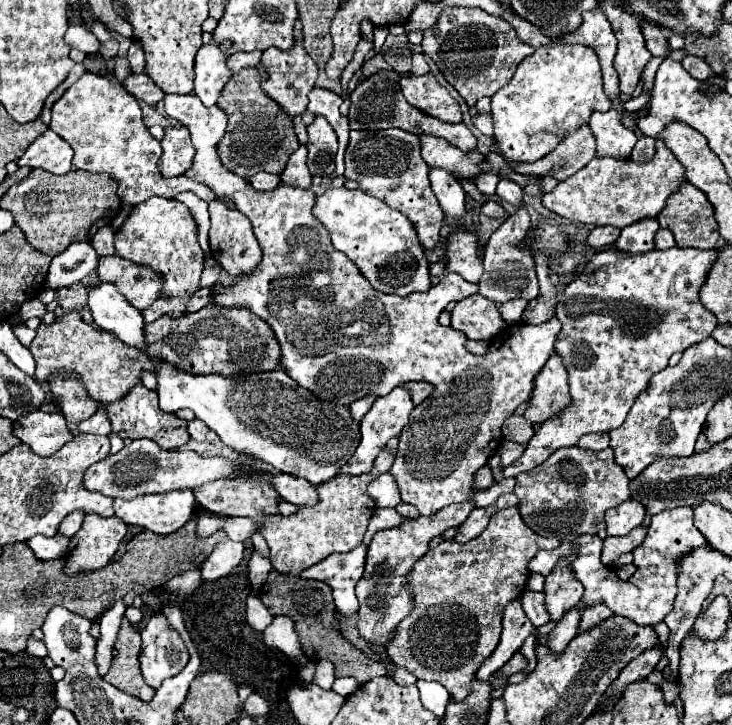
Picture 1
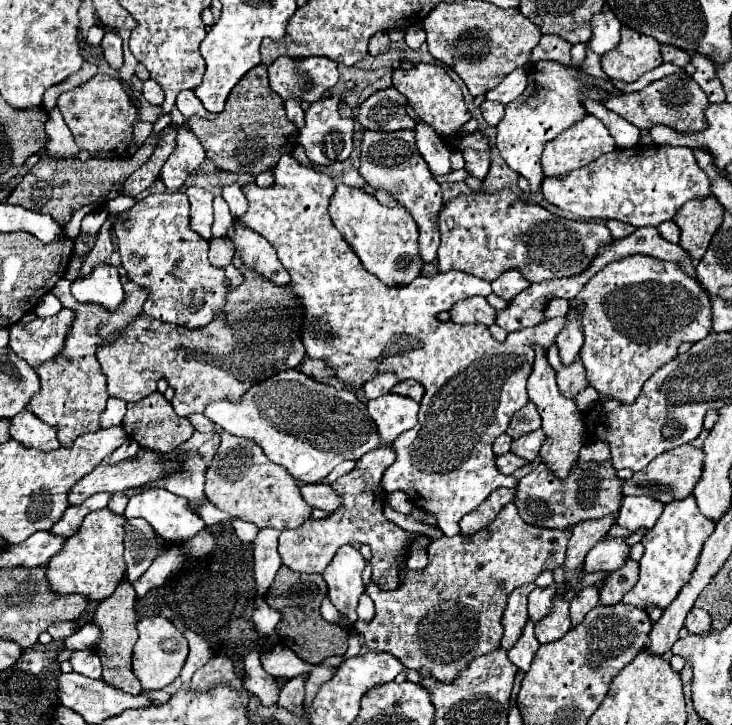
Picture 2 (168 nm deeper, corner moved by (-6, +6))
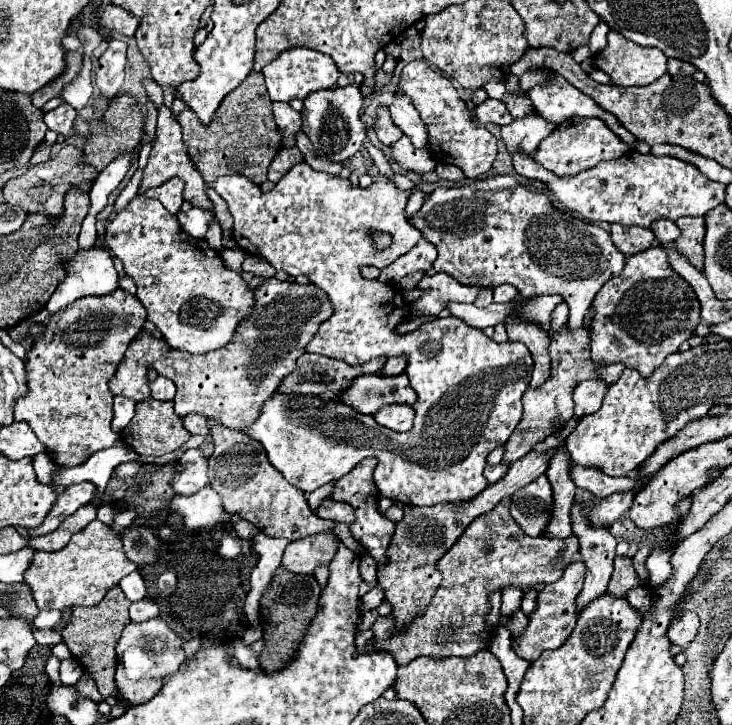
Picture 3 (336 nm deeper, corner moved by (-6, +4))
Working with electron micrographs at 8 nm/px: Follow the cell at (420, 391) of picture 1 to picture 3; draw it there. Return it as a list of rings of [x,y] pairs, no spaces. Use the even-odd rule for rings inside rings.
[[[379,373],[359,375],[351,381],[351,385],[337,395],[337,399],[357,413],[375,415],[385,405],[413,405],[417,395],[413,393],[409,379],[405,373],[397,377],[385,377]]]

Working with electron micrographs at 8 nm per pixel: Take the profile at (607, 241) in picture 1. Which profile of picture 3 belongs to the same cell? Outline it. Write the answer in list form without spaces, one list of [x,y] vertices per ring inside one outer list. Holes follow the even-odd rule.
[[[613,223],[611,225],[611,237],[613,237],[615,247],[627,257],[631,257],[635,253],[641,253],[655,243],[655,237],[653,237],[651,229],[635,227],[635,225],[627,227],[627,225]]]

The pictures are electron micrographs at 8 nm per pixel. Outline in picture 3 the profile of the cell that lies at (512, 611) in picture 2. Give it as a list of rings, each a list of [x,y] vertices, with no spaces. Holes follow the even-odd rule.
[[[505,587],[505,589],[501,589],[501,599],[503,599],[501,615],[503,615],[503,617],[509,617],[509,615],[513,615],[515,611],[519,611],[521,597],[523,597],[523,591],[517,589],[517,587]]]

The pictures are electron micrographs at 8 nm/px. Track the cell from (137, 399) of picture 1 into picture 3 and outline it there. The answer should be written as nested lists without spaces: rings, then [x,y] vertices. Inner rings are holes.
[[[145,399],[145,401],[137,403],[135,417],[121,431],[121,441],[127,443],[141,457],[145,457],[145,455],[165,455],[165,453],[177,451],[183,443],[187,443],[189,437],[191,435],[183,427],[183,419],[173,411],[173,401],[155,401],[155,399]]]

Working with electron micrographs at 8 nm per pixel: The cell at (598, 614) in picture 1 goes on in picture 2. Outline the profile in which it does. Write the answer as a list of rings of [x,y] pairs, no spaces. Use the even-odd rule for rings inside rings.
[[[627,559],[625,567],[613,571],[609,575],[607,583],[601,587],[599,603],[601,605],[617,605],[621,601],[621,597],[625,595],[625,591],[629,591],[633,587],[633,583],[637,581],[637,571],[639,571],[639,563],[633,559]]]

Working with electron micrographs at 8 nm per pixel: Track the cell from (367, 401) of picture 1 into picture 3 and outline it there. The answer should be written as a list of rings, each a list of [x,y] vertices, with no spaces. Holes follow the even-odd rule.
[[[399,355],[399,357],[389,357],[387,365],[379,371],[381,375],[387,375],[387,377],[393,377],[393,375],[399,375],[403,373],[407,367],[407,355]]]

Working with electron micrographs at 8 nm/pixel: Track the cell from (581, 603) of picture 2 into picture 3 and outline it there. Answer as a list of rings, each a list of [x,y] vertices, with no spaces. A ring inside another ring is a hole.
[[[575,501],[571,507],[571,523],[573,523],[573,535],[579,539],[579,553],[581,553],[581,561],[587,567],[587,575],[585,575],[585,585],[581,589],[581,593],[577,595],[577,607],[583,609],[585,605],[589,605],[589,601],[597,599],[599,595],[603,595],[607,591],[607,583],[611,579],[613,573],[613,559],[615,559],[615,537],[605,529],[605,527],[593,527],[589,523],[589,519],[585,517],[585,507]]]

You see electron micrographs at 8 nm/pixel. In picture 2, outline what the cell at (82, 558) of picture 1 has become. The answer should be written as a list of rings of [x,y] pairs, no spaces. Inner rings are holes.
[[[107,507],[89,513],[79,531],[65,541],[65,547],[47,565],[47,579],[53,591],[61,595],[81,593],[95,601],[103,601],[105,597],[109,597],[127,569],[123,561],[125,523],[125,515],[117,515]]]

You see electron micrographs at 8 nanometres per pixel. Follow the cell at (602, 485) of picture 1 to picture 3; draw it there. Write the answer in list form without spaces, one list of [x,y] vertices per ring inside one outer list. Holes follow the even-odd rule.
[[[545,475],[521,487],[511,497],[511,517],[521,525],[525,535],[539,537],[551,513],[551,485]]]

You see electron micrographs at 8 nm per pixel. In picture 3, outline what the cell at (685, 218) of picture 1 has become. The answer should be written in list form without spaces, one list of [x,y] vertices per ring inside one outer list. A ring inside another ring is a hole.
[[[683,217],[675,221],[681,229],[679,239],[675,241],[675,249],[683,255],[695,269],[703,271],[703,235],[705,235],[705,219],[703,217]]]

